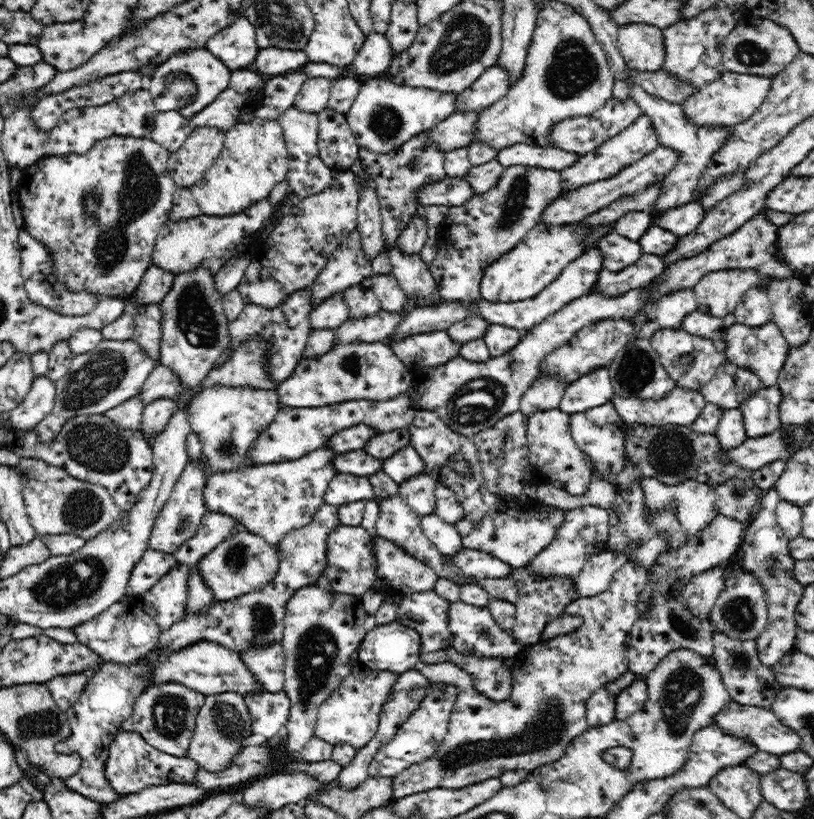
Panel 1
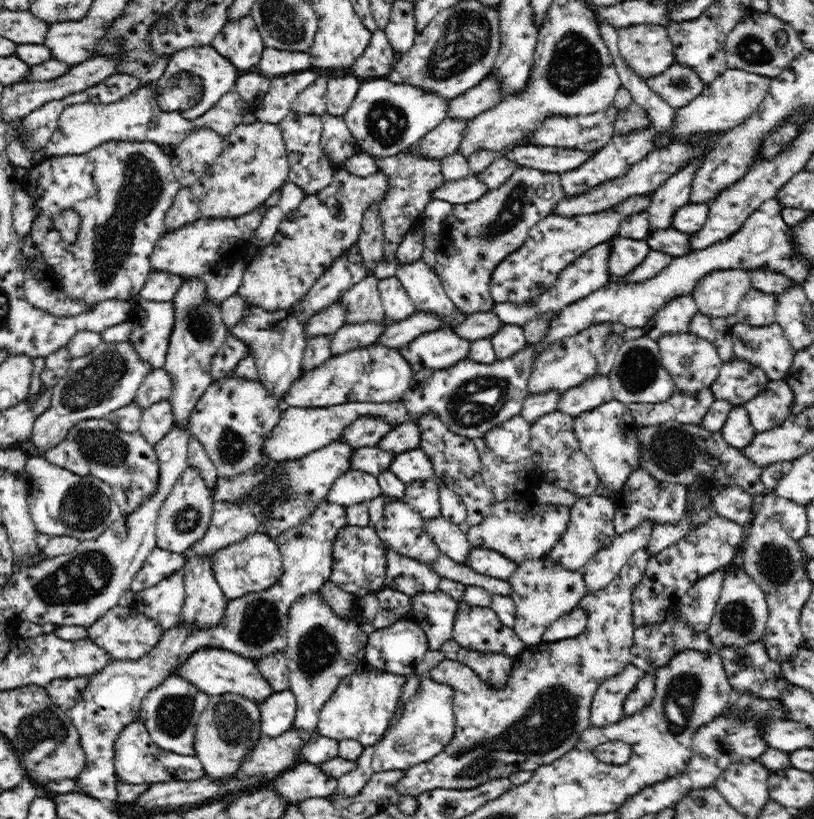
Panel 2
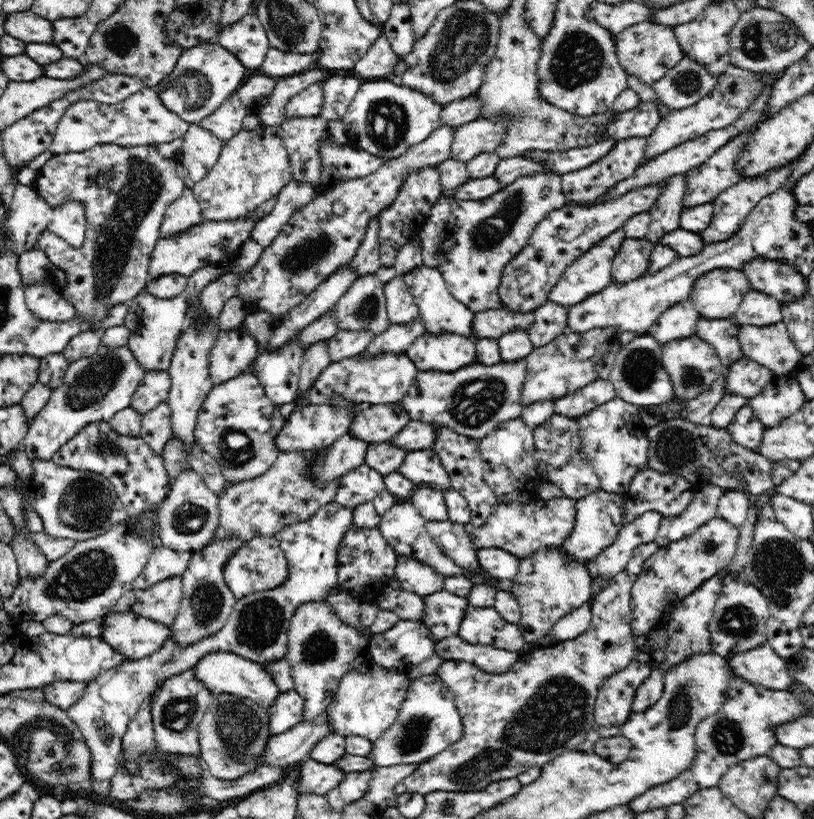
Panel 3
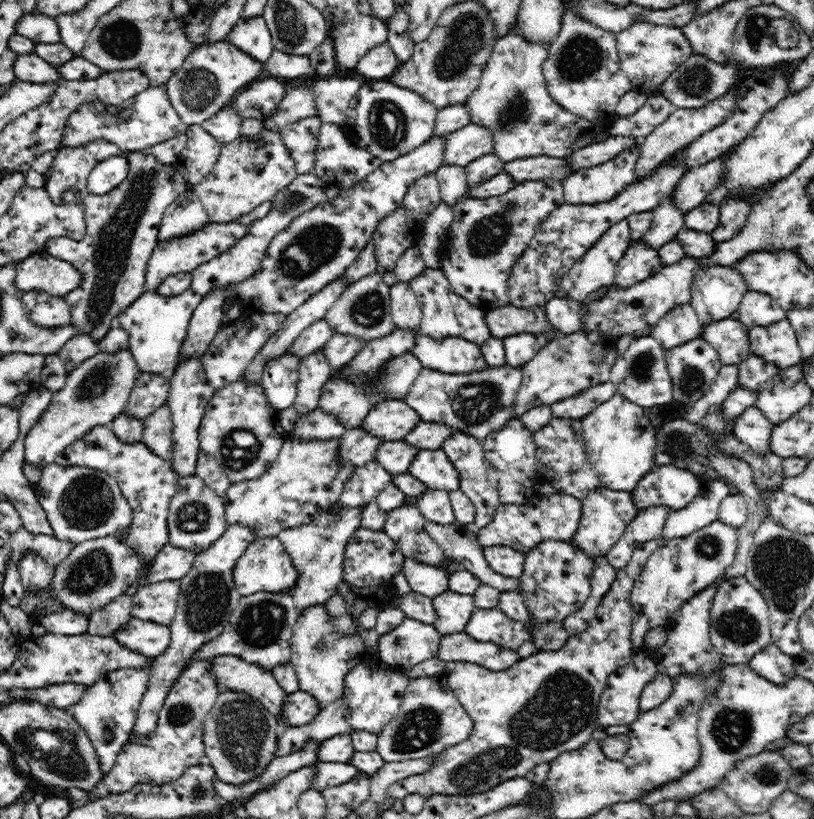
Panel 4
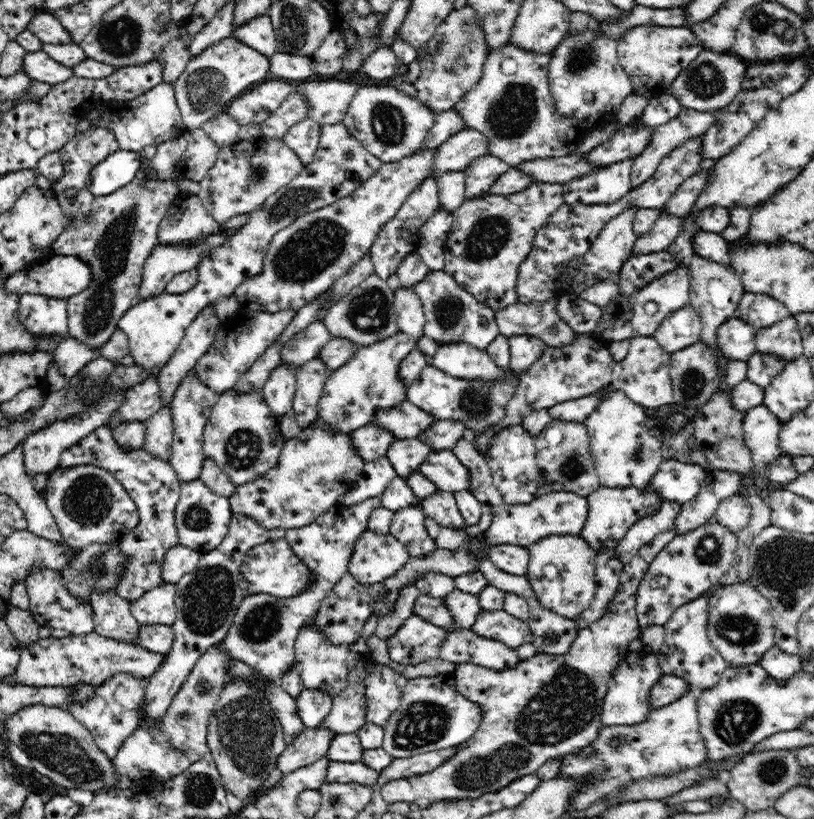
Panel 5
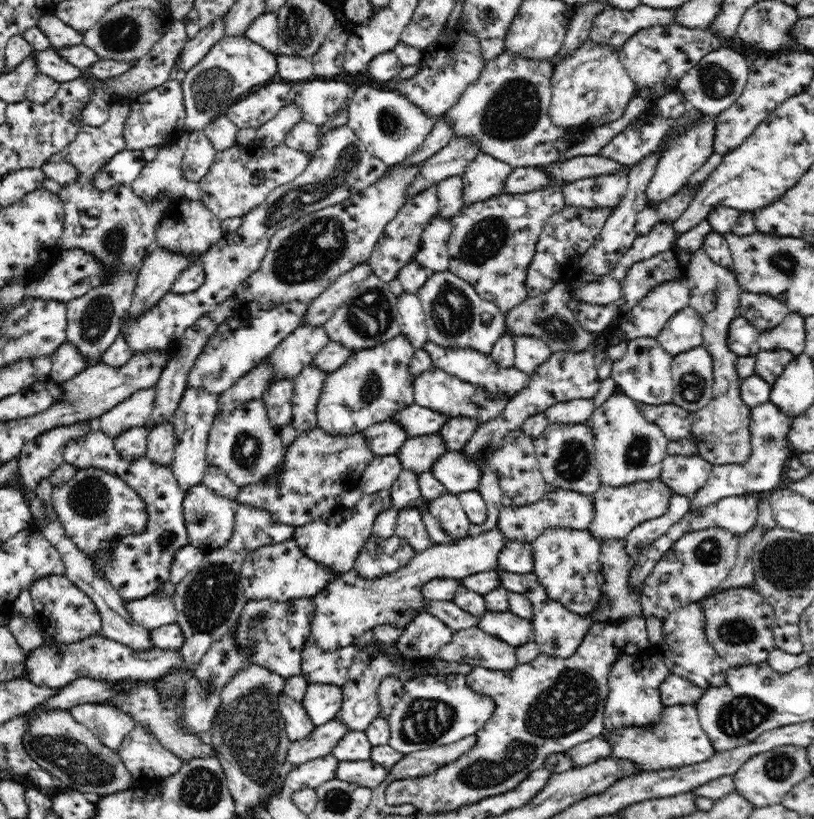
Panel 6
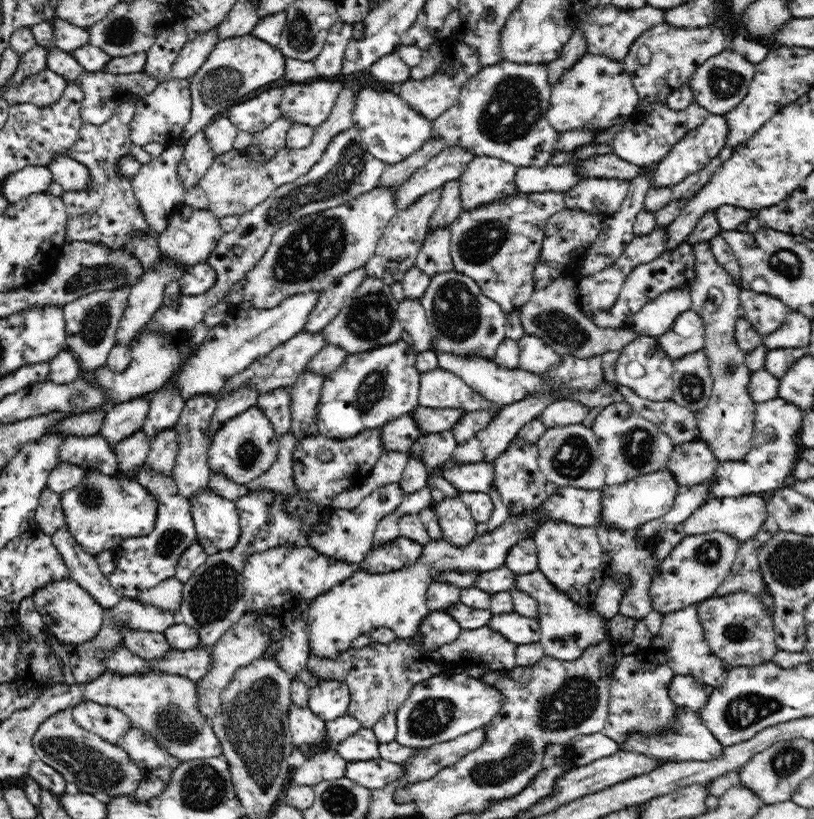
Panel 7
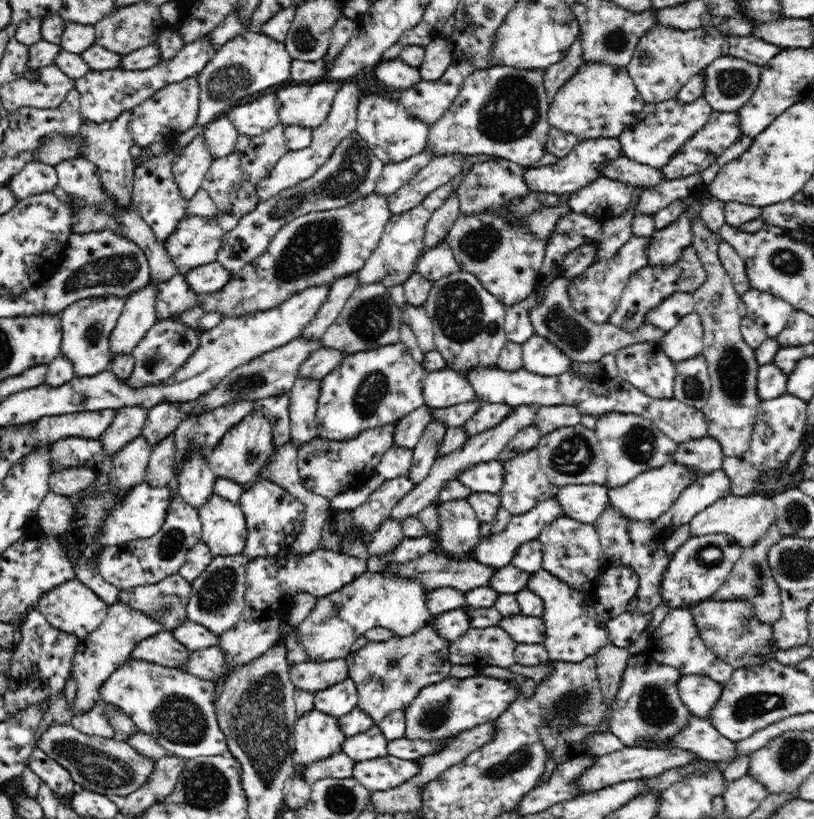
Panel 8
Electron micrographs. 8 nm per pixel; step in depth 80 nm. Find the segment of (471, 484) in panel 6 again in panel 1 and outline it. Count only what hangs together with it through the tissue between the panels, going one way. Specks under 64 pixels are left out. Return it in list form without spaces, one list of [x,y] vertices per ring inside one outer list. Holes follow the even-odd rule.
[[[406,446],[404,448],[398,448],[390,458],[383,460],[380,469],[390,479],[394,479],[396,483],[400,484],[423,472],[424,463],[422,463],[420,455],[416,453],[416,449]]]

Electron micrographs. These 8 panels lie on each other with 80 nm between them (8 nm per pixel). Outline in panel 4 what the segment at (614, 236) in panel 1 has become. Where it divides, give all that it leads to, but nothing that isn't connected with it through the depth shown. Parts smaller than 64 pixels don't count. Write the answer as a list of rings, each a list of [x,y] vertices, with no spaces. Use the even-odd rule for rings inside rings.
[[[632,241],[627,252],[618,260],[615,270],[614,284],[622,288],[634,286],[636,282],[656,274],[664,263],[660,261],[658,252],[640,241]]]

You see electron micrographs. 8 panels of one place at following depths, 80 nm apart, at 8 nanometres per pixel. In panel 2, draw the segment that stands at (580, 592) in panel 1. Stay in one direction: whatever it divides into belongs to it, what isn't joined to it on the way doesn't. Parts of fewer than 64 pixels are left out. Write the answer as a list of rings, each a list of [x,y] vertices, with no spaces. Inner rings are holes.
[[[644,521],[634,530],[615,536],[612,544],[596,552],[580,569],[587,590],[593,593],[607,588],[629,558],[648,544],[652,531],[652,521]]]

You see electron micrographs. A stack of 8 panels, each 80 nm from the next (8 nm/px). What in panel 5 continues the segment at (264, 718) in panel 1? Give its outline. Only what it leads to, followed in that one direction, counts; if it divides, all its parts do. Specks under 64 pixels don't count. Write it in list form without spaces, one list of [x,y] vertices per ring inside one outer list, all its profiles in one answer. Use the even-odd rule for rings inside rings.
[[[314,689],[302,690],[294,698],[296,712],[300,720],[302,720],[302,725],[305,728],[313,728],[322,723],[322,720],[328,717],[332,699],[330,695],[322,691]]]

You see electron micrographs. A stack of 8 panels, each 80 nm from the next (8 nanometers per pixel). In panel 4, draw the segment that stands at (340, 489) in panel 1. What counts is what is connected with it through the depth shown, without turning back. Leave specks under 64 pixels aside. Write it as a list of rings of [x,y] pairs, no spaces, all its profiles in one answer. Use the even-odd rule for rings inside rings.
[[[376,461],[356,467],[352,476],[344,482],[339,503],[347,507],[364,507],[385,489],[390,483],[391,474]]]

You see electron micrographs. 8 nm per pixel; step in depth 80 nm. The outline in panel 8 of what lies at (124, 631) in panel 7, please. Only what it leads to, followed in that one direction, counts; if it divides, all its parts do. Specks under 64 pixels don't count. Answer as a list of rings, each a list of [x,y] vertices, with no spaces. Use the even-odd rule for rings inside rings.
[[[166,631],[140,640],[140,643],[136,644],[132,650],[131,659],[174,668],[184,665],[190,654],[190,651],[172,637],[170,631]]]

